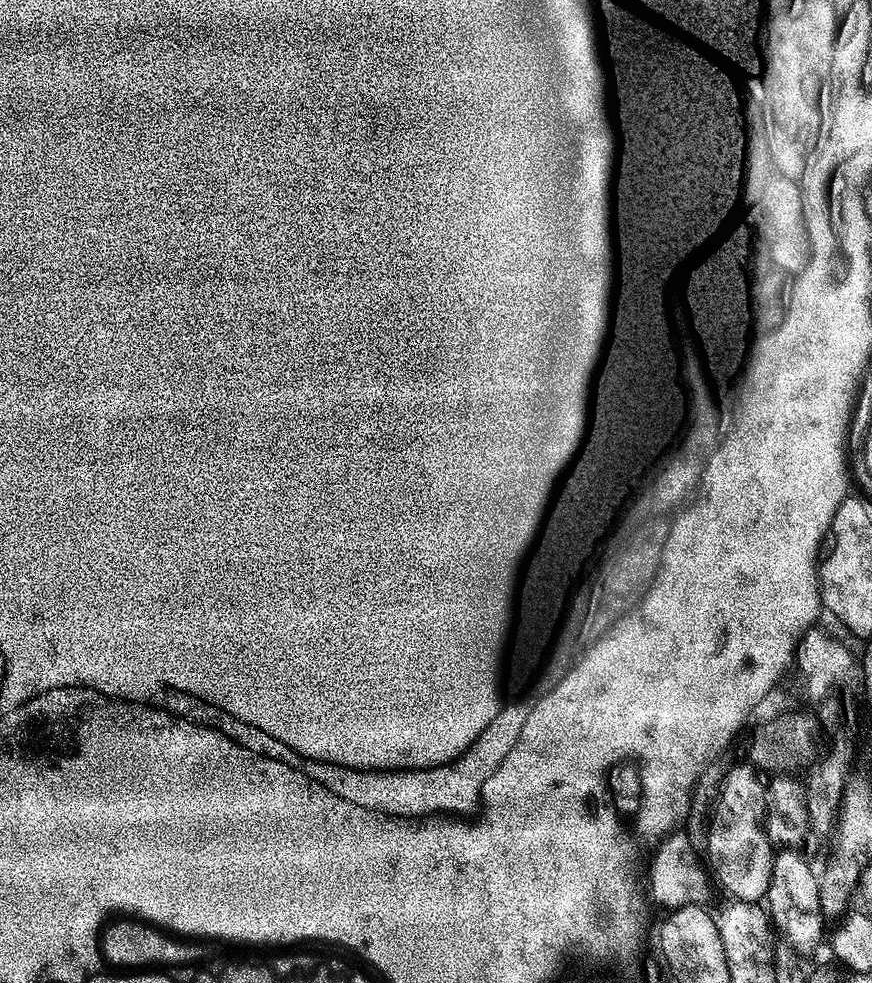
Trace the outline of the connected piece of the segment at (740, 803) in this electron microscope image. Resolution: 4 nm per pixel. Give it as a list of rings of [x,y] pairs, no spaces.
[[[751,763],[731,765],[712,816],[706,855],[707,863],[708,860],[712,863],[717,882],[729,892],[729,897],[746,904],[754,904],[767,897],[774,859],[774,846],[768,841],[766,831],[766,784],[756,776],[760,777]]]

